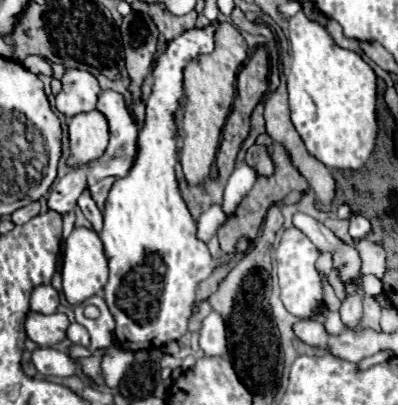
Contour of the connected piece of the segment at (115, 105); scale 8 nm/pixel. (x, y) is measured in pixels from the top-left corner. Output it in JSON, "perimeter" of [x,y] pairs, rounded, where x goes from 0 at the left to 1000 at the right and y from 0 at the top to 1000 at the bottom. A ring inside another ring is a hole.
{"perimeter":[[[256,225],[246,240],[246,274],[256,274],[271,294],[276,309],[276,353],[266,363],[266,383],[256,383],[251,393],[241,393],[221,422],[221,457],[246,452],[261,437],[312,437],[322,432],[322,422],[332,417],[332,402],[342,398],[342,333],[347,333],[347,309],[332,304],[332,279],[322,274],[322,254],[312,244],[312,235],[291,230],[291,225]]]}

